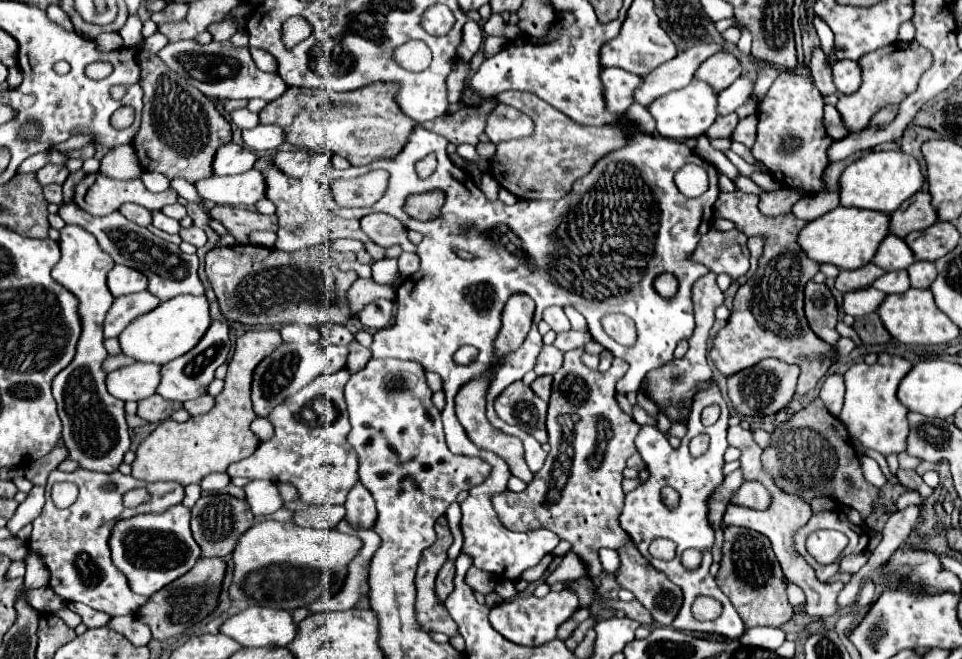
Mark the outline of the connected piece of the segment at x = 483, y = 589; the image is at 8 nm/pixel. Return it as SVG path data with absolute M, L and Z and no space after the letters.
M472 566L468 572L466 572L466 584L474 590L474 592L480 592L480 594L488 594L494 590L496 586L496 578L488 576L488 572L482 572L480 568Z

